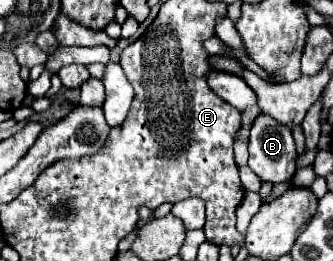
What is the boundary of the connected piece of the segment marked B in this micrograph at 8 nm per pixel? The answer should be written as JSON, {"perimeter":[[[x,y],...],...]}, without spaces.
{"perimeter":[[[261,113],[251,127],[249,141],[249,167],[253,173],[271,185],[285,183],[295,175],[295,159],[297,151],[291,131]]]}

